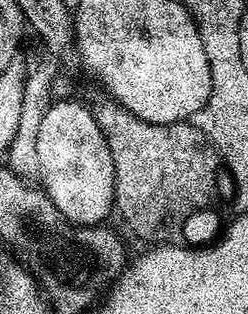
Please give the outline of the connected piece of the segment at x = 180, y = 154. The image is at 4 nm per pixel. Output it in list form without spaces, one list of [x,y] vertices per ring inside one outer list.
[[[102,95],[95,105],[92,105],[92,112],[96,123],[100,127],[100,131],[104,135],[104,139],[108,143],[108,151],[112,151],[112,167],[114,168],[114,209],[116,213],[126,220],[126,225],[138,237],[150,241],[146,243],[174,243],[182,236],[182,228],[185,221],[193,213],[202,211],[202,208],[213,199],[217,190],[217,175],[220,172],[220,158],[217,150],[211,145],[210,141],[204,136],[200,130],[190,124],[189,121],[177,121],[176,123],[168,123],[161,125],[160,123],[148,123],[144,119],[140,119],[136,115],[132,115],[132,111],[125,109],[119,101],[114,100],[109,95]]]

